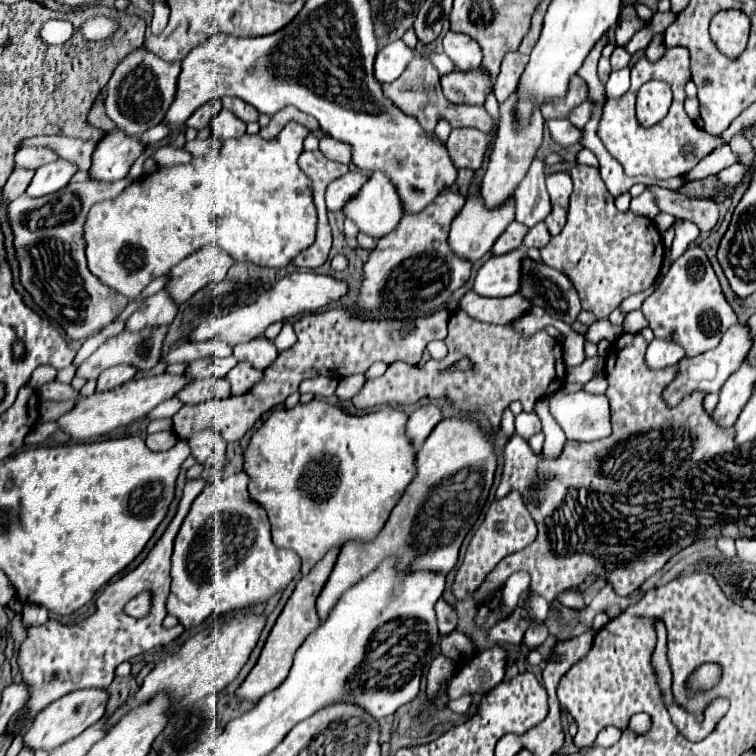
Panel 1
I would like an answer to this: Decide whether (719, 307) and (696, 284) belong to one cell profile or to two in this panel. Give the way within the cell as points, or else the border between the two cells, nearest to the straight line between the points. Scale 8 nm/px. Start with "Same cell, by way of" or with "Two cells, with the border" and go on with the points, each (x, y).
Same cell, by way of (706, 294)

